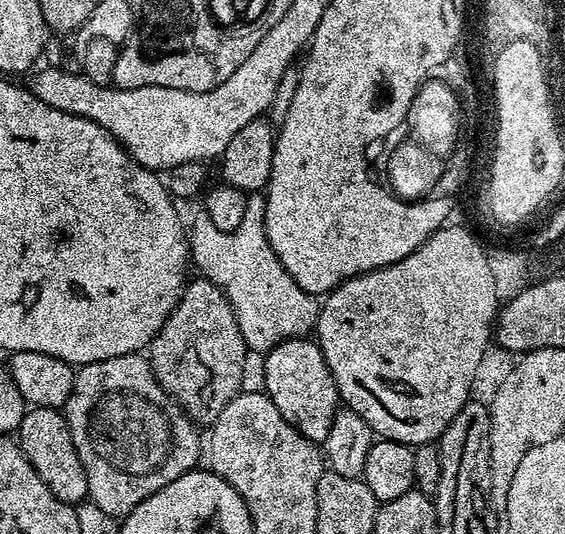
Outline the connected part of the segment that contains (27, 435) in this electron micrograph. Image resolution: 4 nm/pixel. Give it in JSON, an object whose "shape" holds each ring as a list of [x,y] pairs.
{"shape":[[[29,407],[22,418],[18,443],[38,478],[46,482],[50,494],[73,506],[88,500],[86,470],[78,458],[74,438],[70,438],[70,426],[61,409]]]}

